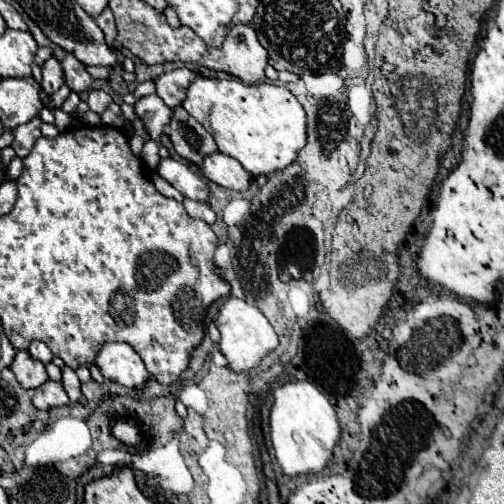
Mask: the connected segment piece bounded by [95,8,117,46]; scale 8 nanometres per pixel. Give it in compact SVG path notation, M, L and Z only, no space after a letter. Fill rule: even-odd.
M105 8L97 18L95 18L97 26L105 32L105 42L109 46L115 46L115 36L117 36L117 26L115 26L115 20L113 20L113 12L109 8Z

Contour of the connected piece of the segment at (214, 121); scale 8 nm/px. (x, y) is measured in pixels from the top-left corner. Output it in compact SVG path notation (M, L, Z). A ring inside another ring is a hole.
M199 76L187 88L187 100L181 106L215 138L221 154L237 158L253 176L269 176L287 168L307 144L305 110L285 86Z

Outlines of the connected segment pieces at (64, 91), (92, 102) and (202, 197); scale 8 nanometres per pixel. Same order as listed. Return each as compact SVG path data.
M63 84L57 92L53 92L53 94L45 94L45 98L47 98L47 106L51 108L51 110L57 110L57 108L61 108L61 104L67 100L67 96L71 94L71 88L67 86L67 84Z
M91 90L87 99L89 109L97 114L103 114L111 102L113 98L103 90Z
M165 158L161 160L157 172L171 182L183 196L191 198L191 200L199 200L199 202L207 202L211 196L211 190L207 186L207 180L199 174L195 174L187 164L177 162L173 158Z

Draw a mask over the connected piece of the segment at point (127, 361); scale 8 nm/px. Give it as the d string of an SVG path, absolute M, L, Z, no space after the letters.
M121 342L103 344L103 350L97 354L97 366L107 380L115 380L127 388L143 388L151 378L141 356Z

